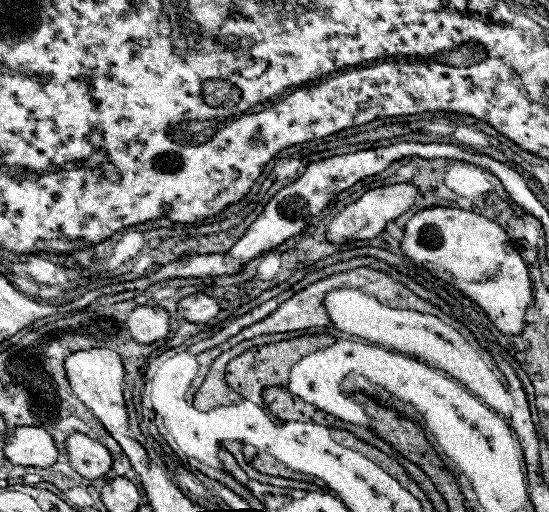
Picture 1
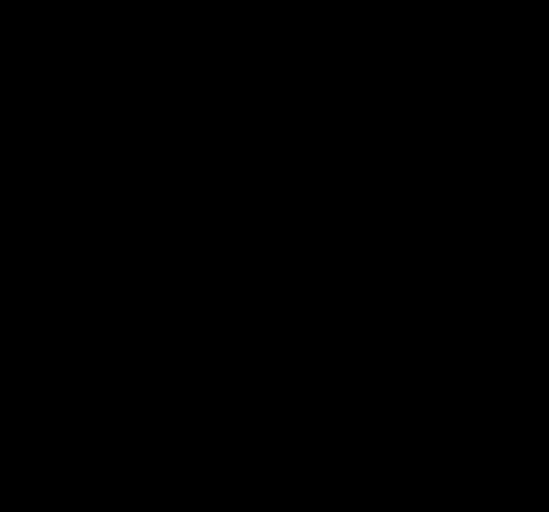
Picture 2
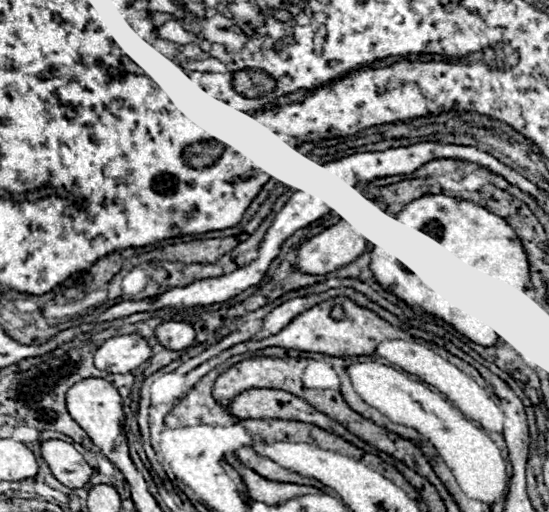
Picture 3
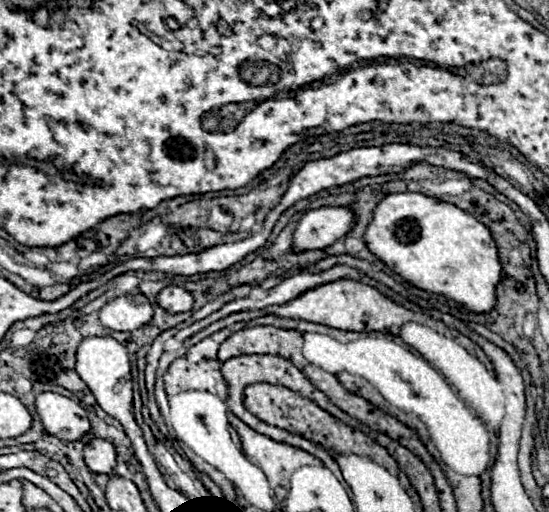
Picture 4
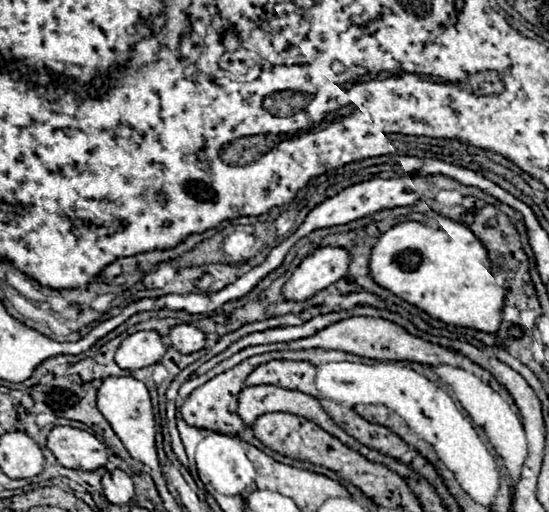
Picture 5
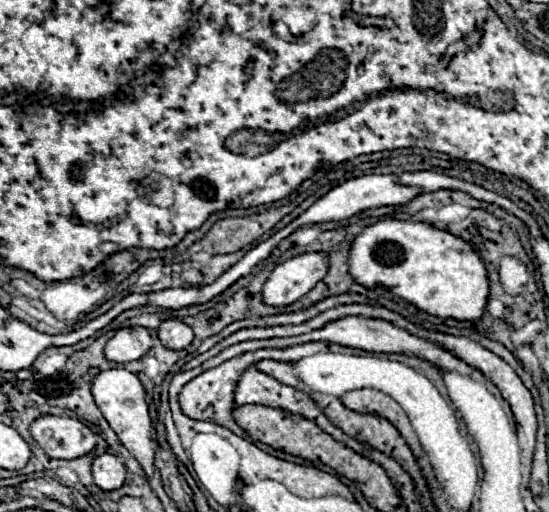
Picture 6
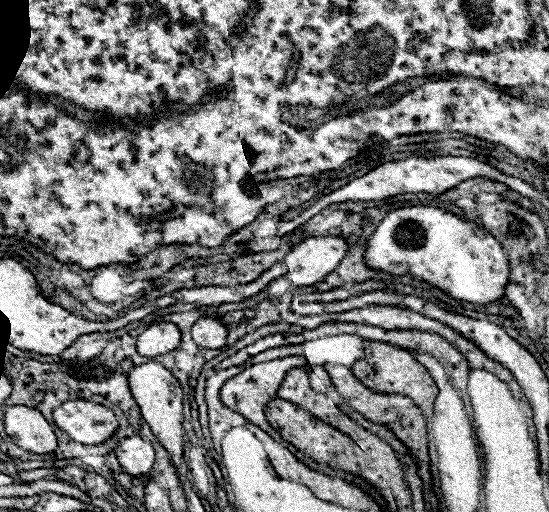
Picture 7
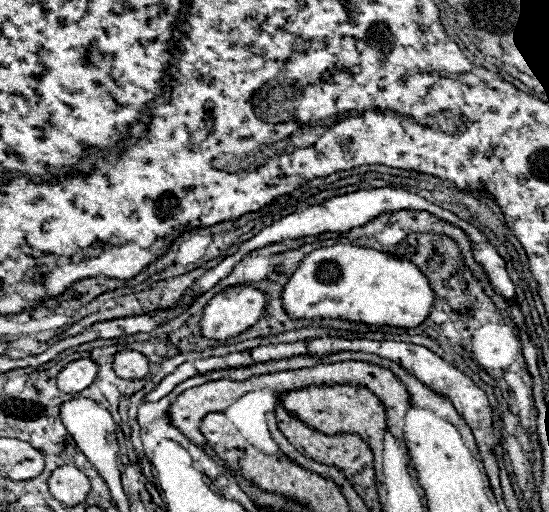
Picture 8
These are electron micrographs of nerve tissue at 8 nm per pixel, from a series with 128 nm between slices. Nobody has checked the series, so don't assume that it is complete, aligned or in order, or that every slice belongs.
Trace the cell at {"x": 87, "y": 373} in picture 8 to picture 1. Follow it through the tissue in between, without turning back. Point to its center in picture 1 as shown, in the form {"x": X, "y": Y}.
{"x": 147, "y": 325}

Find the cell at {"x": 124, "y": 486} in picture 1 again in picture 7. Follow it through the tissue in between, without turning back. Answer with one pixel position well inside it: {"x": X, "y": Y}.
{"x": 135, "y": 454}

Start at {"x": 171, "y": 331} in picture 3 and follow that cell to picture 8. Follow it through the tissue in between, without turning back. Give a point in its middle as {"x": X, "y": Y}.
{"x": 130, "y": 365}

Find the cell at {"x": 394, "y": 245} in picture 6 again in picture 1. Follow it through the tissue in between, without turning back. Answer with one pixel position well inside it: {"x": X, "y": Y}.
{"x": 471, "y": 253}

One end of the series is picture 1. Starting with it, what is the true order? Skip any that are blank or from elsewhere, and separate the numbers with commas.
1, 3, 4, 5, 6, 7, 8

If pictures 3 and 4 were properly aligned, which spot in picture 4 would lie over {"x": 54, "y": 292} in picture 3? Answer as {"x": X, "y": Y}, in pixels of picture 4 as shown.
{"x": 65, "y": 242}

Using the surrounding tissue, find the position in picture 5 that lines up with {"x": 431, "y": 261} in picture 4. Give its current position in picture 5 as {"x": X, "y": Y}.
{"x": 446, "y": 286}

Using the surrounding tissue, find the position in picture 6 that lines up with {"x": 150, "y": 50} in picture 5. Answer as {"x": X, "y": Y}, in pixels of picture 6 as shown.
{"x": 142, "y": 41}

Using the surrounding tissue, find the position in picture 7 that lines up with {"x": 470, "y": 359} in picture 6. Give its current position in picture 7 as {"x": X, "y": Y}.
{"x": 494, "y": 343}

